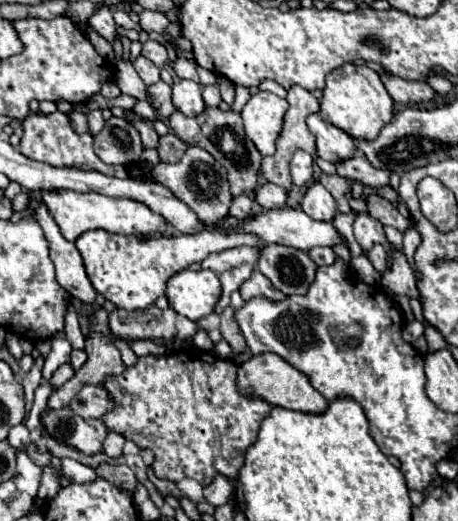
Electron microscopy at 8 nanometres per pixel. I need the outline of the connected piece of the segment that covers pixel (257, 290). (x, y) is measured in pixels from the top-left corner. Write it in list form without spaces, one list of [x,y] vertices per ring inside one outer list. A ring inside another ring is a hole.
[[[252,271],[252,277],[242,283],[240,295],[244,301],[250,301],[252,297],[266,297],[270,301],[282,301],[286,297],[284,293],[274,289],[274,285],[260,271]]]

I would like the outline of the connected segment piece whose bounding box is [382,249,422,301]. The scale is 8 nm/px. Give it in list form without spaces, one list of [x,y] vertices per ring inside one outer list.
[[[394,249],[394,255],[392,255],[392,269],[388,269],[382,277],[382,285],[384,287],[390,287],[390,291],[394,295],[406,295],[406,297],[416,297],[418,301],[420,299],[420,293],[418,293],[418,287],[416,287],[416,279],[412,275],[412,269],[406,261],[406,255],[402,251],[396,251]]]

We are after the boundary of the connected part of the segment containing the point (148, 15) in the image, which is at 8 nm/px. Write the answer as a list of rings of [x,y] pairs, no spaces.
[[[144,9],[144,11],[140,13],[140,23],[138,23],[138,25],[140,25],[144,31],[156,31],[156,33],[166,35],[166,33],[164,33],[164,27],[166,27],[168,23],[170,23],[170,21],[168,21],[162,13]]]

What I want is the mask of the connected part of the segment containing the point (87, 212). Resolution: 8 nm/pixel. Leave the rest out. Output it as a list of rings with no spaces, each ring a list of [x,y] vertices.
[[[42,191],[42,201],[48,207],[50,215],[60,227],[60,233],[68,241],[76,241],[82,233],[90,229],[104,229],[108,233],[122,233],[122,235],[152,235],[152,233],[166,233],[170,223],[154,213],[140,201],[126,199],[126,197],[106,197],[100,193],[76,193],[76,191]]]

